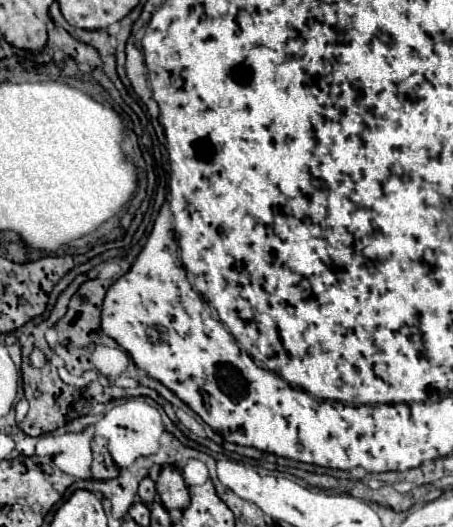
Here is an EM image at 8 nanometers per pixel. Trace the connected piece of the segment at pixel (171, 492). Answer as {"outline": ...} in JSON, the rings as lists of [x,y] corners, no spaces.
{"outline":[[[165,466],[157,480],[157,492],[165,510],[185,510],[189,506],[189,492],[181,472],[175,466]]]}

